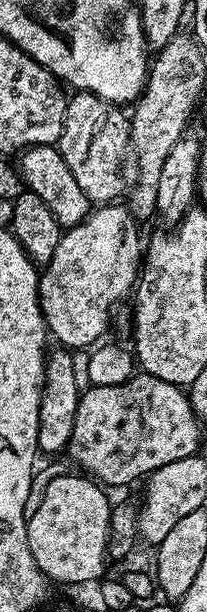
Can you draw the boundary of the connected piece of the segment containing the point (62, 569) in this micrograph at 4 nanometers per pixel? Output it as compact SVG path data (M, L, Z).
M74 473L54 477L43 487L42 498L38 506L36 501L26 522L28 547L32 551L32 559L36 559L36 567L44 571L47 581L59 581L62 585L97 582L108 566L106 548L112 501L106 498L107 490L99 482Z

